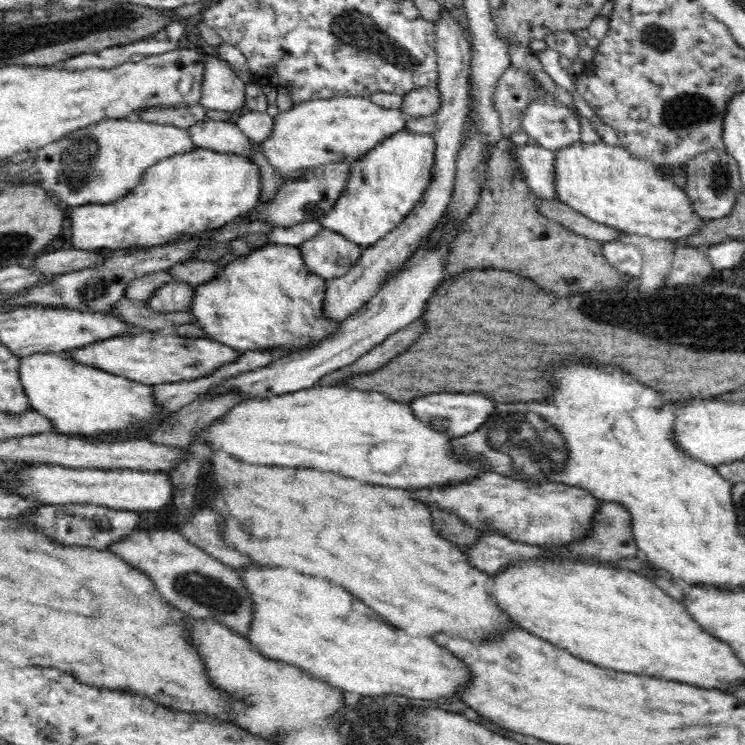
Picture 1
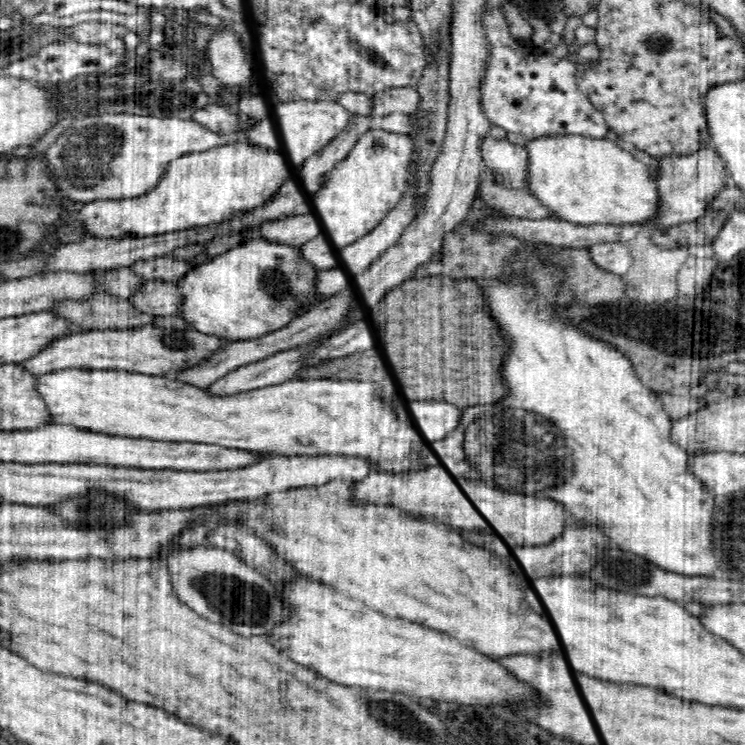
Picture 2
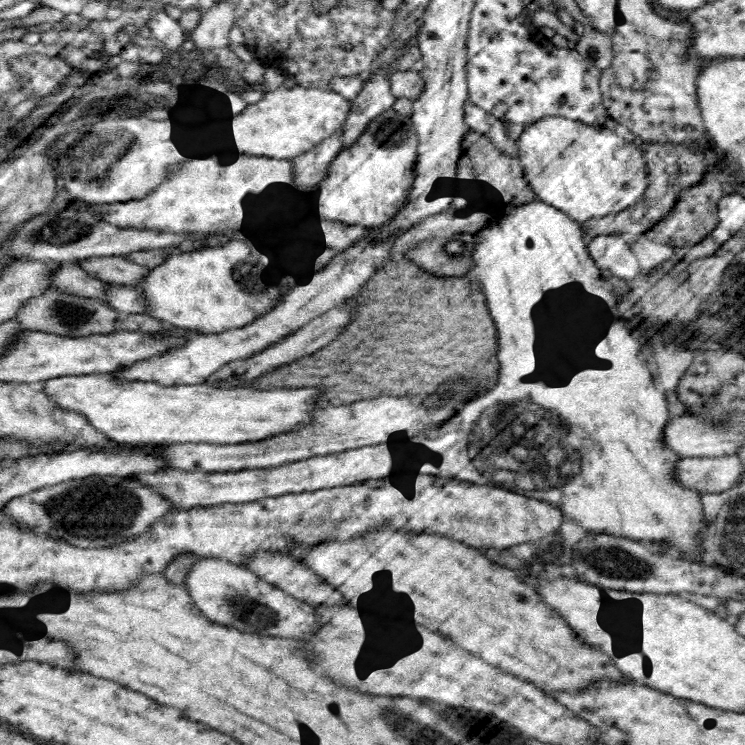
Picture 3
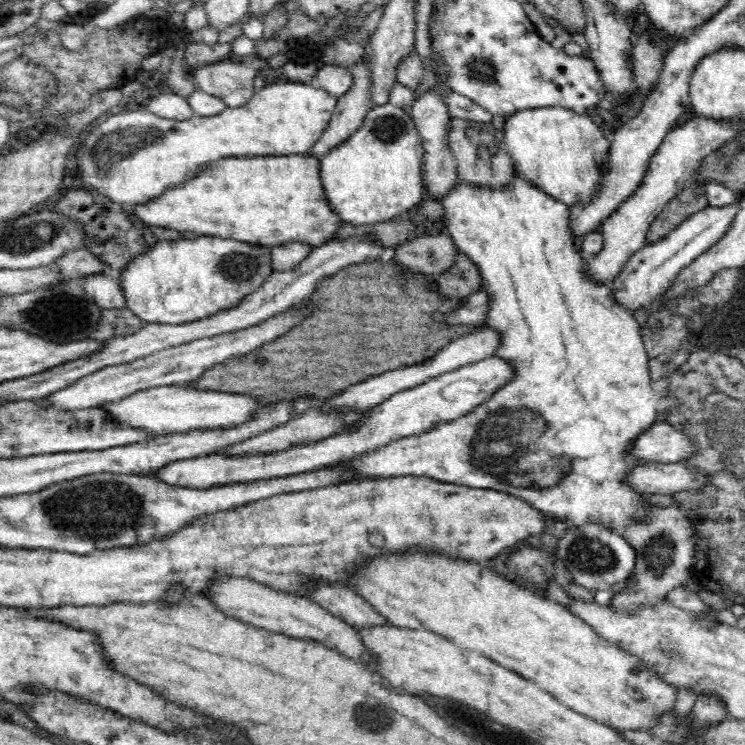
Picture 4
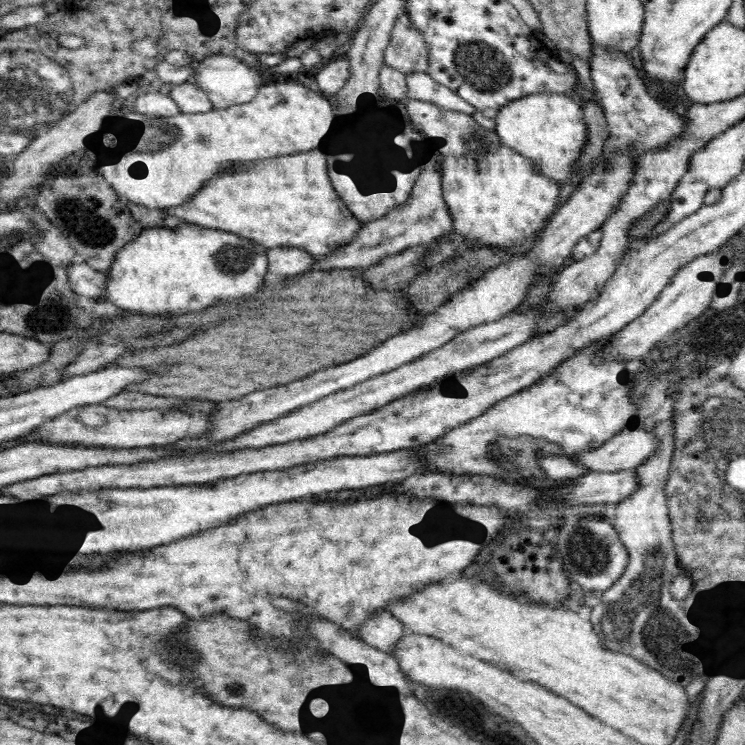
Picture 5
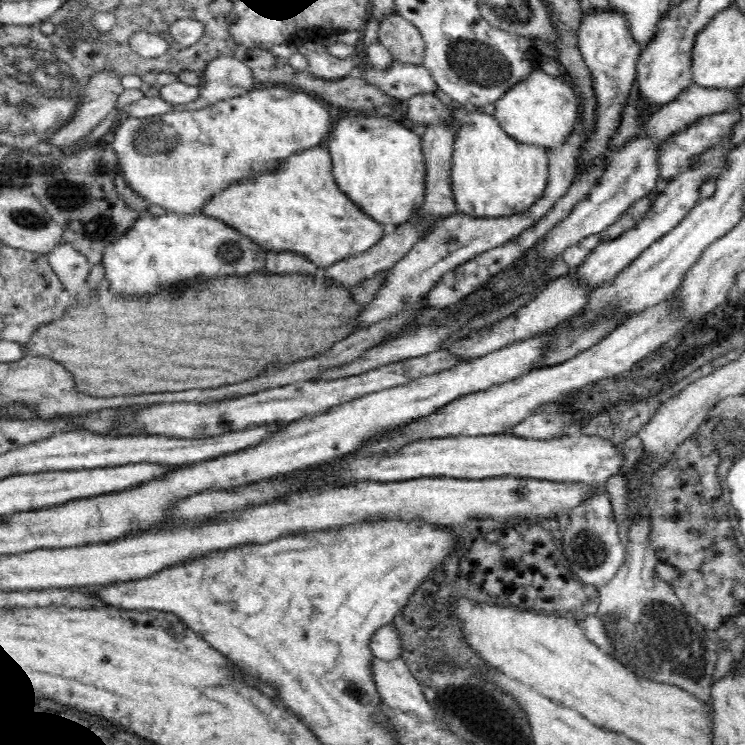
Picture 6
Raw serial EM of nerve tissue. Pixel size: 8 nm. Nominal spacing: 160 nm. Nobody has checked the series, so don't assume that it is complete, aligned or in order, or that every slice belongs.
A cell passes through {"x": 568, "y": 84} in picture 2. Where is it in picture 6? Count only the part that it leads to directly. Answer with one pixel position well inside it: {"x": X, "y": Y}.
{"x": 473, "y": 63}

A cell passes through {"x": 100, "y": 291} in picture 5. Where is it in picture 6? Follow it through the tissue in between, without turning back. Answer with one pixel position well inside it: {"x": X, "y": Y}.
{"x": 73, "y": 269}

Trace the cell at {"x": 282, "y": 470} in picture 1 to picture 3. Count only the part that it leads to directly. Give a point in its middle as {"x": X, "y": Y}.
{"x": 440, "y": 583}

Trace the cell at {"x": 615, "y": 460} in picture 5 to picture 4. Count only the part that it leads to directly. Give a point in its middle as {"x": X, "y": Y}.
{"x": 663, "y": 442}

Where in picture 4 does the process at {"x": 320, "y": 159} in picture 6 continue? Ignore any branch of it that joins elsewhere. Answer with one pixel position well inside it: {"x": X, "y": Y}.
{"x": 275, "y": 200}

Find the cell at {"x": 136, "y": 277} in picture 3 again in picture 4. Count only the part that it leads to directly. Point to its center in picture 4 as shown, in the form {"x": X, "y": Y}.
{"x": 82, "y": 263}

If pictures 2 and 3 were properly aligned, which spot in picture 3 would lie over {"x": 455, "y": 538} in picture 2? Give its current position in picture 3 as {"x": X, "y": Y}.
{"x": 448, "y": 541}

